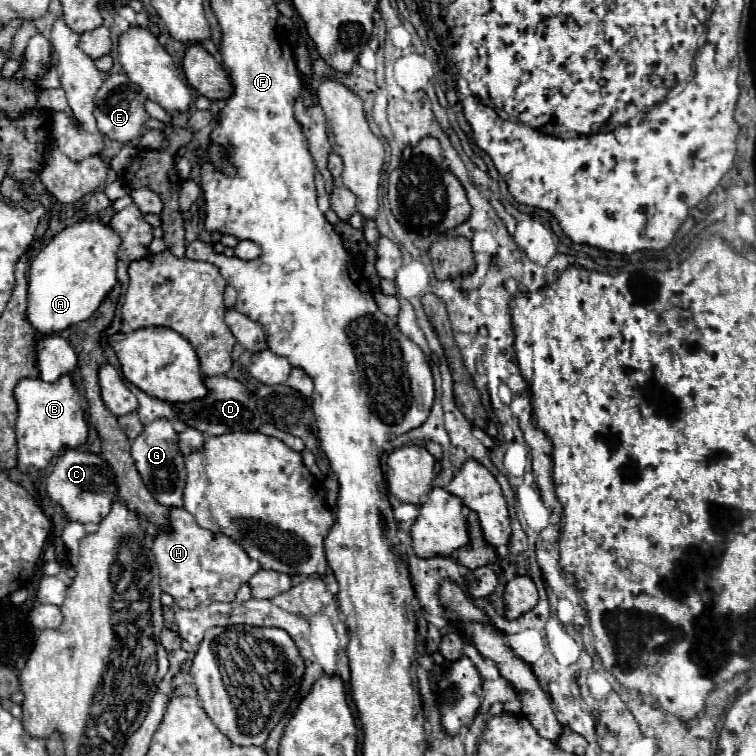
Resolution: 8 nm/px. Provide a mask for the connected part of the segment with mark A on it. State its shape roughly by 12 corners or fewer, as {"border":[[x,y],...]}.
{"border":[[62,229],[30,261],[26,319],[58,333],[116,285],[120,237]]}

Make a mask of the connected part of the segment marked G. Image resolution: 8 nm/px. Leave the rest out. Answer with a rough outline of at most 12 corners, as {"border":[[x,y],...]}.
{"border":[[168,419],[132,443],[136,469],[166,507],[182,507],[186,469]]}

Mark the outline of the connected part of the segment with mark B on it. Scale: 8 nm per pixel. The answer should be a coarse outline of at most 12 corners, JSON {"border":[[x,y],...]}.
{"border":[[70,377],[22,379],[18,469],[36,473],[86,443]]}

